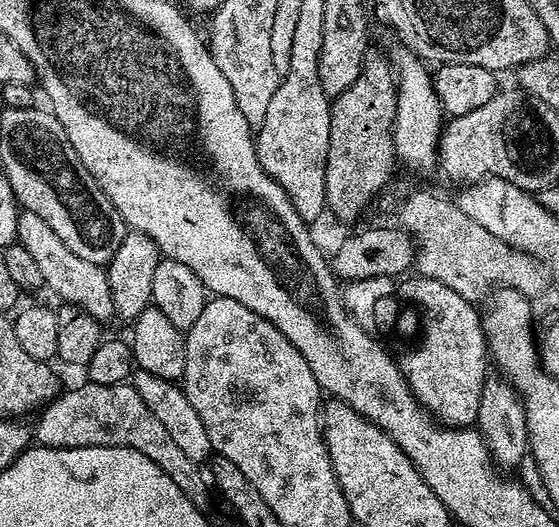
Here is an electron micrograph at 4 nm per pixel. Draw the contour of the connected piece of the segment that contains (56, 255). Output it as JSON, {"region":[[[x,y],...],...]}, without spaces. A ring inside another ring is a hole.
{"region":[[[21,211],[18,215],[16,227],[18,243],[26,248],[27,253],[34,258],[39,273],[43,280],[43,287],[49,288],[63,303],[71,304],[74,308],[80,308],[86,314],[90,314],[95,320],[107,322],[114,316],[114,298],[110,298],[110,286],[108,273],[101,265],[94,262],[86,262],[86,258],[78,258],[42,218],[33,212]]]}

